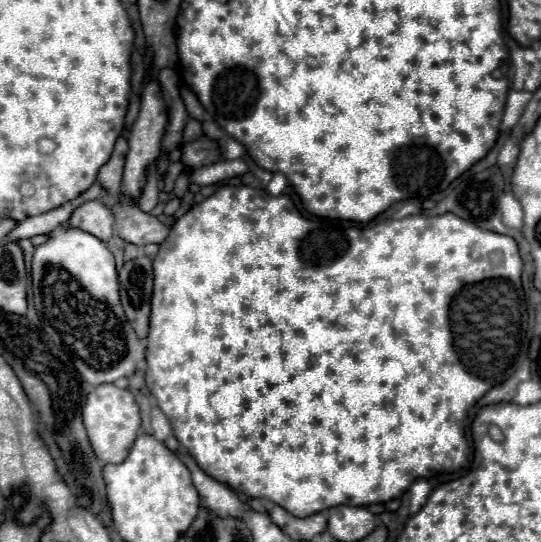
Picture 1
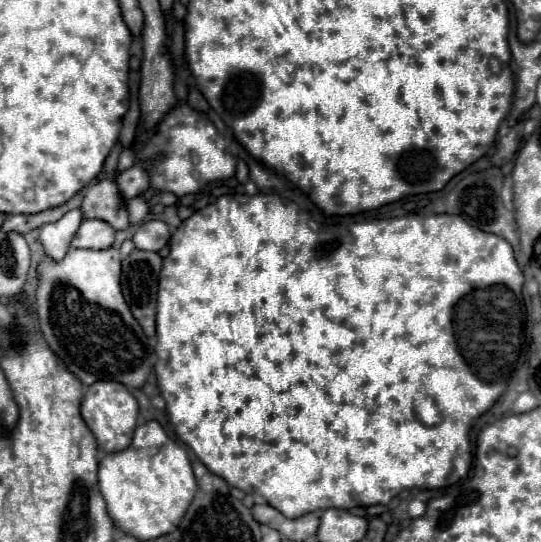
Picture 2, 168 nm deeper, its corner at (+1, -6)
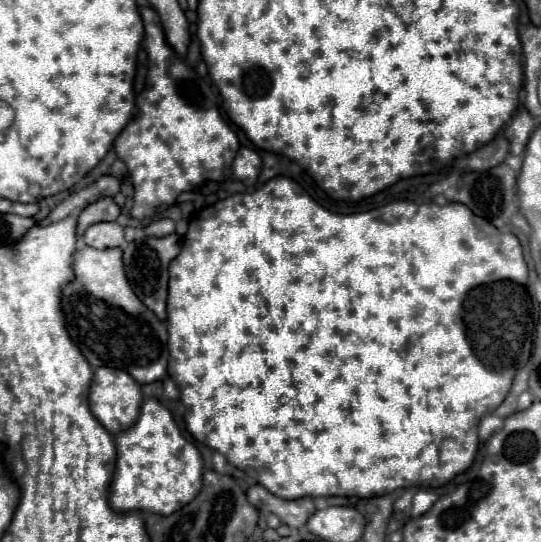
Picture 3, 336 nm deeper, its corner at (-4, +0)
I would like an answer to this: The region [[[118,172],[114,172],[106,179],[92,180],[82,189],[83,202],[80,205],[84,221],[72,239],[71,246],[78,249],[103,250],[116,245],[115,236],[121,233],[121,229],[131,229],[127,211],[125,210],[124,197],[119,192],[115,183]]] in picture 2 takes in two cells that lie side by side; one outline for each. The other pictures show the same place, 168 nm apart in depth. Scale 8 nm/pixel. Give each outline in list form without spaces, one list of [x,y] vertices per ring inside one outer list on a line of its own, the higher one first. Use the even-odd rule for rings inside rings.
[[[118,172],[106,179],[92,180],[82,189],[83,202],[80,205],[84,219],[99,219],[109,223],[117,234],[121,229],[131,229],[124,197],[115,183]]]
[[[84,219],[72,239],[71,246],[78,249],[103,250],[116,245],[118,234],[109,223],[99,219]]]

